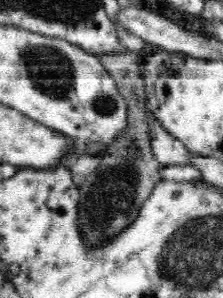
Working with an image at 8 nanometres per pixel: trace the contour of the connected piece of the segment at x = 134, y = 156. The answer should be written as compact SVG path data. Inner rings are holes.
M125 49L118 54L98 54L103 66L117 82L119 92L127 101L130 122L122 138L108 146L98 168L79 186L77 227L80 238L92 248L120 236L139 216L143 202L151 195L160 178L161 164L155 159L150 144L150 125L145 107L145 90L138 65L137 51Z

